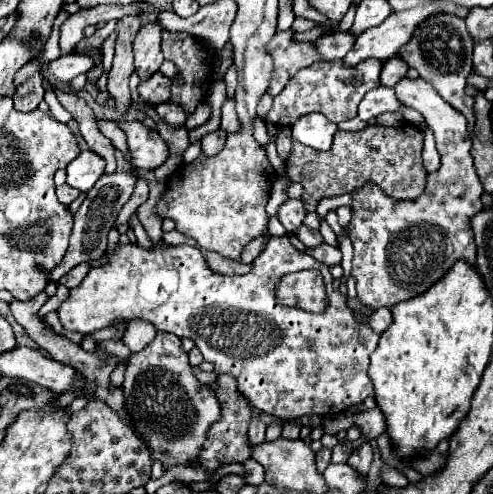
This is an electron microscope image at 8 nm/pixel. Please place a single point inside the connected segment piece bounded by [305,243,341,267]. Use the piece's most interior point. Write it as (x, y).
(325, 253)

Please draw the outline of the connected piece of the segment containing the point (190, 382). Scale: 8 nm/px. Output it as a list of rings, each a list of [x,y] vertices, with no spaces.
[[[159,331],[143,351],[129,357],[121,389],[127,399],[127,411],[139,435],[149,445],[151,457],[159,459],[165,469],[195,461],[209,427],[221,417],[215,393],[195,379],[187,353],[181,349],[181,339],[171,333]]]

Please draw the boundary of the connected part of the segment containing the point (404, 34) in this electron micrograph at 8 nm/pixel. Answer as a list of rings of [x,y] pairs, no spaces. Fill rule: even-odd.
[[[427,3],[415,9],[391,13],[381,25],[363,31],[353,49],[345,55],[345,65],[355,67],[359,61],[375,57],[381,61],[391,59],[413,35],[415,27],[423,21],[427,21],[431,15],[441,15],[445,9],[437,3]]]

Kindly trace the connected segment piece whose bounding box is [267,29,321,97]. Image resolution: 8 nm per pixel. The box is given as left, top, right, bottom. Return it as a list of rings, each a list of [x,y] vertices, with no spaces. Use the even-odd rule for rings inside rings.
[[[275,31],[271,43],[267,43],[267,53],[273,55],[273,71],[267,93],[271,97],[279,95],[285,83],[303,67],[321,61],[321,55],[315,49],[313,41],[295,41],[295,31]]]

